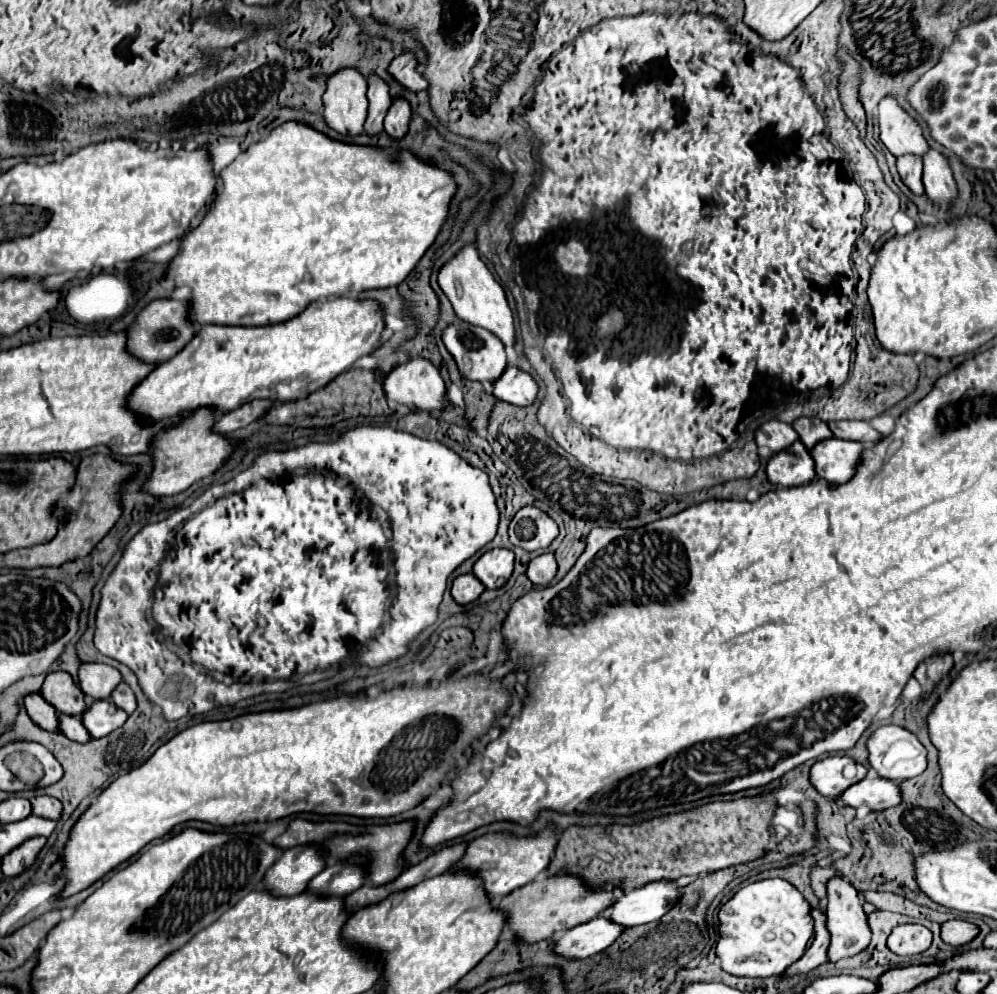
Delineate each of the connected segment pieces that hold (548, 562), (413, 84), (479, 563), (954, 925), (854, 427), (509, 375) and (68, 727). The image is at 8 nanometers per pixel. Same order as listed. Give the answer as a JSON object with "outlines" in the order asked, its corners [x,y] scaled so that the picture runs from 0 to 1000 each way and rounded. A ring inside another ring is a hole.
{"outlines":[[[[546,555],[542,559],[538,559],[528,573],[528,579],[532,581],[532,586],[536,586],[538,590],[550,590],[554,586],[554,581],[558,579],[558,563],[556,557]]],[[[399,54],[393,64],[391,64],[391,74],[401,82],[405,85],[407,89],[415,91],[415,93],[421,93],[421,91],[427,91],[429,89],[429,82],[417,72],[419,68],[419,60],[415,54]]],[[[493,551],[487,557],[483,557],[475,567],[477,581],[491,594],[502,592],[506,586],[510,586],[514,573],[516,573],[516,555],[508,551]]],[[[951,926],[945,930],[945,946],[953,952],[969,952],[981,942],[983,934],[969,926]]],[[[839,423],[830,425],[830,431],[839,441],[845,443],[861,443],[865,447],[877,447],[879,443],[883,443],[883,437],[871,425],[863,423]]],[[[510,368],[495,386],[495,398],[518,408],[532,408],[540,398],[540,384],[520,368]]],[[[60,718],[60,736],[64,740],[68,740],[70,744],[76,744],[76,746],[90,746],[92,744],[92,740],[84,732],[80,720],[64,720],[64,718]]]]}

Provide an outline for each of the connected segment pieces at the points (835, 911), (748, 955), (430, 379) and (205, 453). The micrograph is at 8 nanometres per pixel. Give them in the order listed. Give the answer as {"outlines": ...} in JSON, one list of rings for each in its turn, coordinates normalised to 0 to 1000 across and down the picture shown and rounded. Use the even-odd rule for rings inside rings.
{"outlines":[[[[835,883],[830,887],[830,938],[832,938],[830,968],[841,968],[845,964],[859,962],[867,958],[875,946],[875,936],[871,932],[871,922],[865,915],[861,895],[847,883]]],[[[772,883],[762,885],[756,889],[750,889],[748,893],[740,895],[722,915],[722,946],[718,950],[718,960],[724,966],[724,974],[730,980],[736,982],[750,982],[750,984],[770,984],[784,980],[790,970],[802,966],[808,958],[810,946],[816,942],[816,924],[814,924],[814,911],[810,905],[802,899],[802,895],[790,885],[784,883]]],[[[423,360],[397,368],[387,378],[385,392],[389,402],[425,414],[443,414],[453,408],[439,370]]],[[[199,410],[191,421],[183,423],[179,429],[162,435],[154,447],[154,475],[152,481],[144,487],[144,493],[148,493],[154,499],[173,499],[179,495],[185,495],[195,485],[215,477],[225,465],[235,457],[239,451],[239,443],[231,441],[229,437],[215,435],[215,427],[219,425],[221,416],[215,410]]]]}

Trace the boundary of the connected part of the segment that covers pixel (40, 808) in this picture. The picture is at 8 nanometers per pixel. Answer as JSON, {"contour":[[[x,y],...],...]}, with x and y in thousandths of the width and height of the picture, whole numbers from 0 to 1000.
{"contour":[[[36,801],[30,805],[32,807],[32,819],[40,821],[40,823],[48,823],[58,827],[62,821],[62,807],[50,801]]]}

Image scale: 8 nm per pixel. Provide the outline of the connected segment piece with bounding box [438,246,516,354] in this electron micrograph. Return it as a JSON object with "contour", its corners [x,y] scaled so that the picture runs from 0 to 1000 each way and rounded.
{"contour":[[[467,247],[457,260],[453,260],[439,276],[439,286],[449,298],[449,302],[455,308],[455,314],[459,320],[473,328],[487,330],[495,338],[499,338],[508,352],[514,356],[518,346],[518,330],[516,330],[516,316],[510,306],[508,294],[502,288],[502,284],[493,278],[493,274],[487,270],[487,266],[481,262],[477,247]]]}

